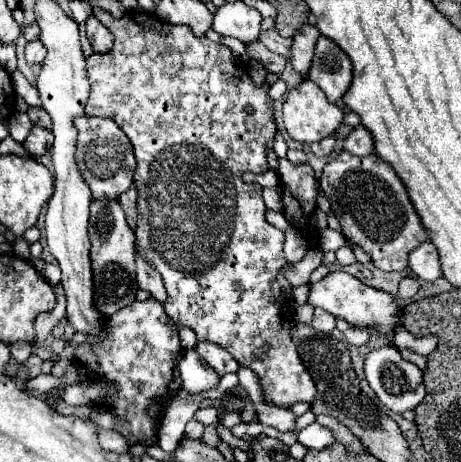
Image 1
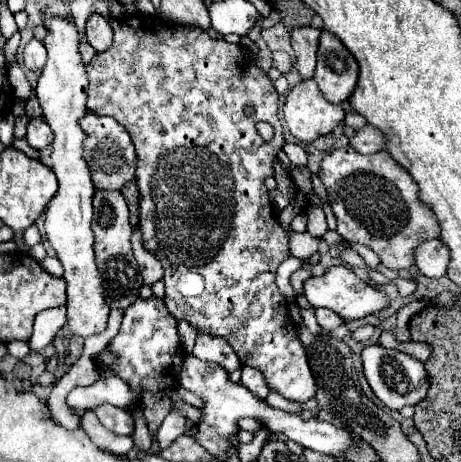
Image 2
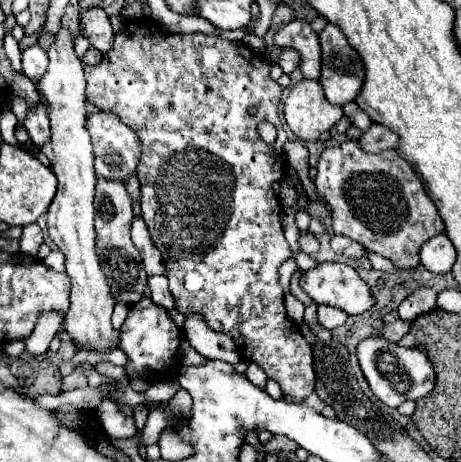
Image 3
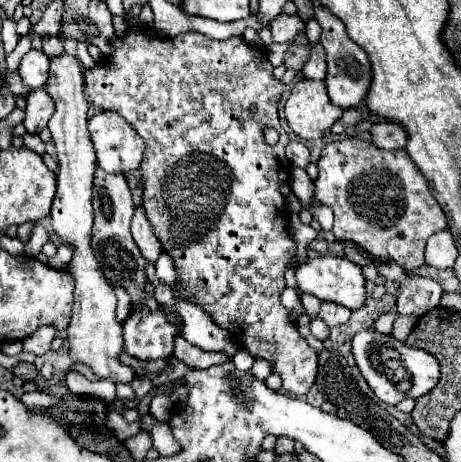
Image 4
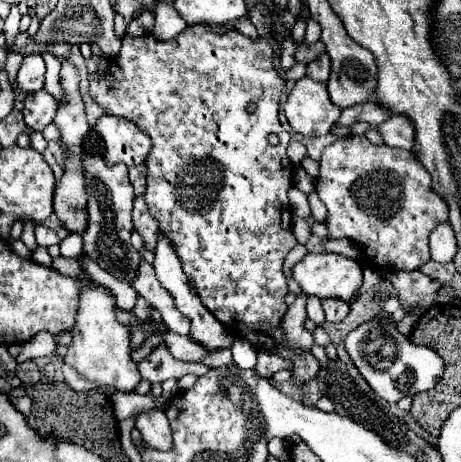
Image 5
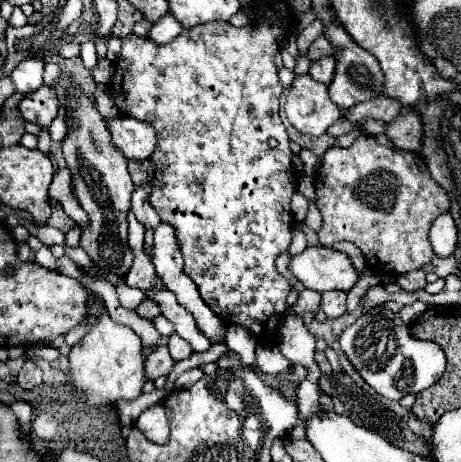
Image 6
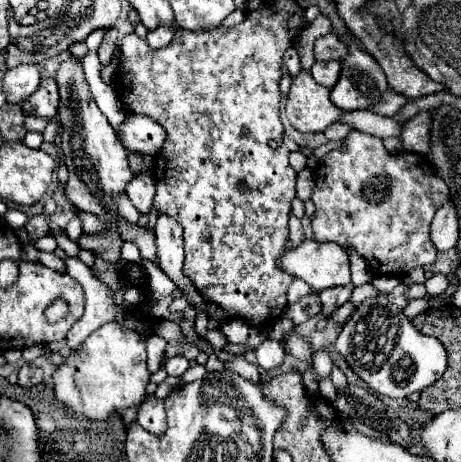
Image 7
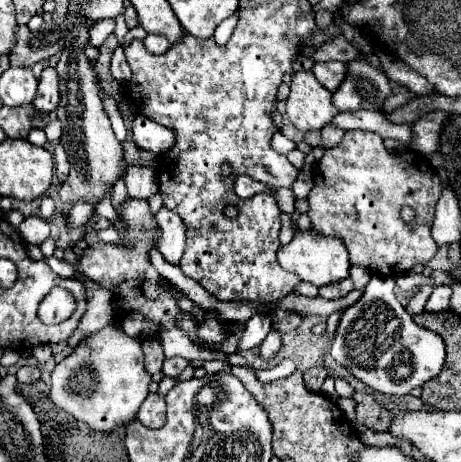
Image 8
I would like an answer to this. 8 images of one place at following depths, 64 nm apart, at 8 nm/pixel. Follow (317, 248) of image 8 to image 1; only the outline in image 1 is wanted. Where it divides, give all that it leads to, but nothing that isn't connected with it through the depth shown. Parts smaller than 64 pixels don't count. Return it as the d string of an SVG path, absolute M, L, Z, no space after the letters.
M330 272L320 282L310 284L308 304L314 308L322 308L334 314L336 318L350 322L354 328L372 328L372 330L380 328L380 334L384 336L394 332L400 322L400 312L398 312L398 306L392 294L370 288L346 272Z

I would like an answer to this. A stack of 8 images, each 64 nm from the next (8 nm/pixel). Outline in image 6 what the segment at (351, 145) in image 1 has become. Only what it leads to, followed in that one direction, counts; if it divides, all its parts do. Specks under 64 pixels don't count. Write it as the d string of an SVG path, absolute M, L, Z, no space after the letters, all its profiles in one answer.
M412 110L400 112L392 122L386 126L388 140L402 150L420 152L420 140L422 140L422 122L420 116Z

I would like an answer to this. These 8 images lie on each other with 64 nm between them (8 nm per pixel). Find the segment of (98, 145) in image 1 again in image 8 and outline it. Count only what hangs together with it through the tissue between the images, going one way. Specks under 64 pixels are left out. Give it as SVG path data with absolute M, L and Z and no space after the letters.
M138 114L132 124L132 140L142 150L162 154L172 146L172 132L168 132L166 126L146 118L144 114Z

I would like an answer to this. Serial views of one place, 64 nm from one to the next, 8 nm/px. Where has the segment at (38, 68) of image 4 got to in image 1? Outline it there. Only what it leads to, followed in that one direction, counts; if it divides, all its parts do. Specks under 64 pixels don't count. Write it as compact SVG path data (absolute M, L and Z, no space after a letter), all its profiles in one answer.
M32 40L26 44L26 60L30 64L42 64L46 56L46 48L44 44L40 44L40 40Z

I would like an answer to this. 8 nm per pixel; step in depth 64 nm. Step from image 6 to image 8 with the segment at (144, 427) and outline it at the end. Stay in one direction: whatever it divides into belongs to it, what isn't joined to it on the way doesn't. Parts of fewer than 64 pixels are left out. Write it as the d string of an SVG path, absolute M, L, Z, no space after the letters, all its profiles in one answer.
M150 394L144 400L144 404L140 406L136 418L144 426L148 426L148 428L162 428L166 424L166 404L164 404L164 396Z

